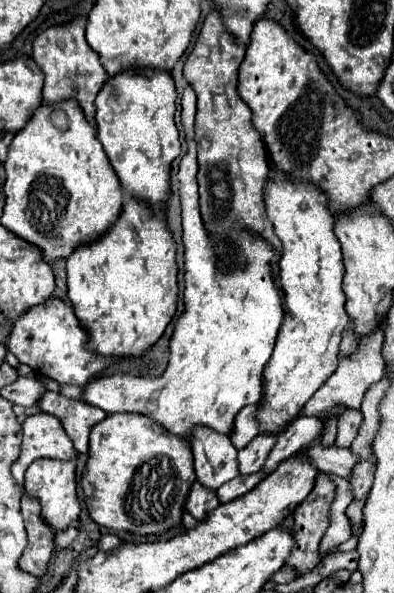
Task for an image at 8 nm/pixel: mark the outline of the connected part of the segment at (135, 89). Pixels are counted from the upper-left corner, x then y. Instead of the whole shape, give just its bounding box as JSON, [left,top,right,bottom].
[96,69,180,209]

